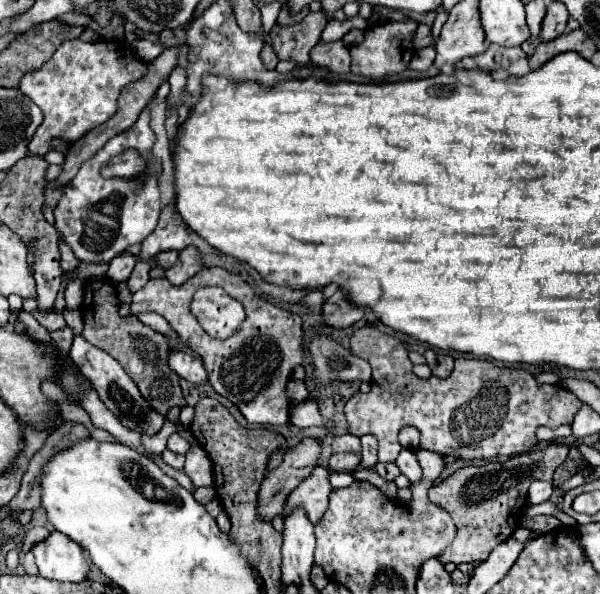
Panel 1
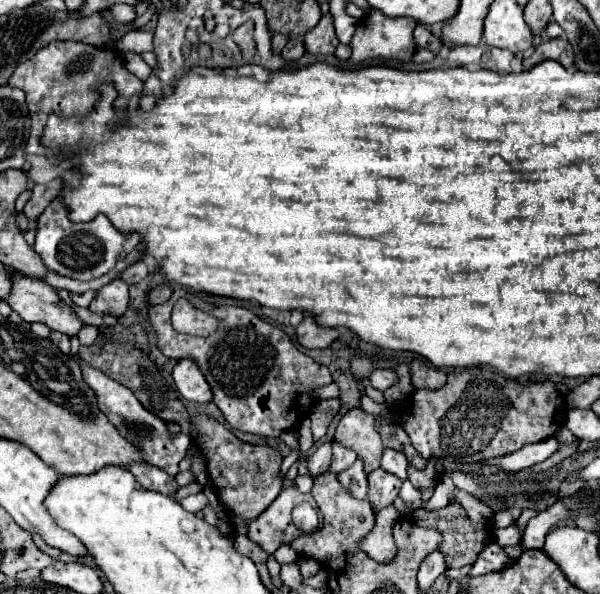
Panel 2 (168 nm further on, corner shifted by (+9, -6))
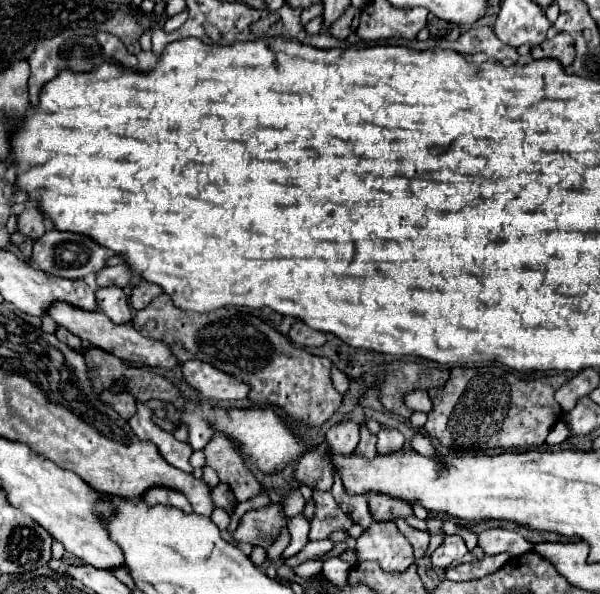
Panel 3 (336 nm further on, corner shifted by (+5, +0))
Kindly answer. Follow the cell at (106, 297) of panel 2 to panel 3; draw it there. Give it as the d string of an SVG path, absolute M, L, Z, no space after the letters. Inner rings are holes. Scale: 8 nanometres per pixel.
M99 288L97 290L97 302L105 316L109 316L115 324L131 322L131 308L127 304L127 296L121 288Z

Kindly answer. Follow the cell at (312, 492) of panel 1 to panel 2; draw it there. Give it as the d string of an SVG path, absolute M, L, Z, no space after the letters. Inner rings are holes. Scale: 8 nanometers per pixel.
M297 486L283 488L281 494L271 502L271 506L249 524L249 536L255 540L267 554L273 554L281 544L289 544L295 536L299 536L299 528L291 522L291 510L297 504L309 502L315 506L311 494L299 492Z

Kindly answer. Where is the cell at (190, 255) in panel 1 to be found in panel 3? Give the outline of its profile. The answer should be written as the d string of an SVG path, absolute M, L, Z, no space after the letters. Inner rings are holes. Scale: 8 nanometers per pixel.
M141 282L141 284L137 284L133 290L131 290L131 298L129 298L129 302L131 302L131 306L135 308L135 310L141 310L141 308L145 308L155 296L159 296L161 294L161 290L159 290L159 286L151 286L149 282Z

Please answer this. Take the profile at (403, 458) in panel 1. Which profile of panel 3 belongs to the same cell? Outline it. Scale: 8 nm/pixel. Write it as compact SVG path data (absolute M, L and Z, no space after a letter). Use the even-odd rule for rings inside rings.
M381 426L381 430L377 432L377 452L385 452L389 454L391 450L401 450L405 444L405 436L397 430L397 428L389 428L389 426Z

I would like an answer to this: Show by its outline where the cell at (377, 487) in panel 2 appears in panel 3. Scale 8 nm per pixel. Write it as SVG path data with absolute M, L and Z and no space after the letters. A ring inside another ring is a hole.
M369 494L367 502L369 502L369 512L377 522L389 522L389 520L413 516L413 508L407 506L407 502L383 498L381 494Z

